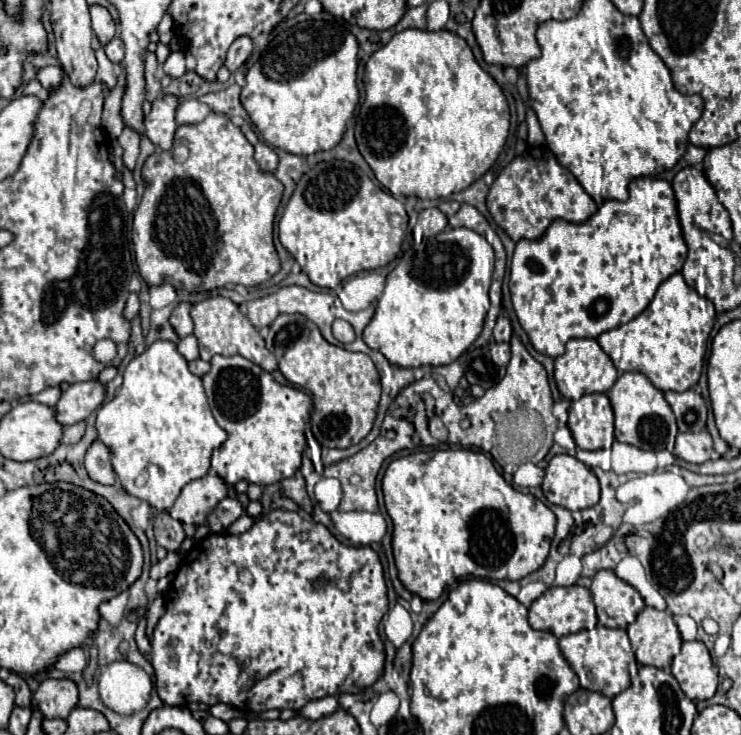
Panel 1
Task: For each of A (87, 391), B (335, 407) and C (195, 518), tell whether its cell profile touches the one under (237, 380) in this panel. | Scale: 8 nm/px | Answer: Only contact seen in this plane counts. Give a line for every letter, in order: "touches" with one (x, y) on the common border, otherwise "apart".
A: apart
B: touches (310, 397)
C: touches (220, 477)

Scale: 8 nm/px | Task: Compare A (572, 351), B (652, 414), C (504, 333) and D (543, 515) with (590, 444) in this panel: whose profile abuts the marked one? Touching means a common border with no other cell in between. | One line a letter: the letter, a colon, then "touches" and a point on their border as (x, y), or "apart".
A: touches (589, 393)
B: touches (613, 415)
C: apart
D: apart

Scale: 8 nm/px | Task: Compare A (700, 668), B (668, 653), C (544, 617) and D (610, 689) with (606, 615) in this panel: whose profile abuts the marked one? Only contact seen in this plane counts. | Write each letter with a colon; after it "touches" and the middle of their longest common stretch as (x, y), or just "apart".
A: apart
B: touches (635, 618)
C: touches (594, 605)
D: touches (610, 628)

